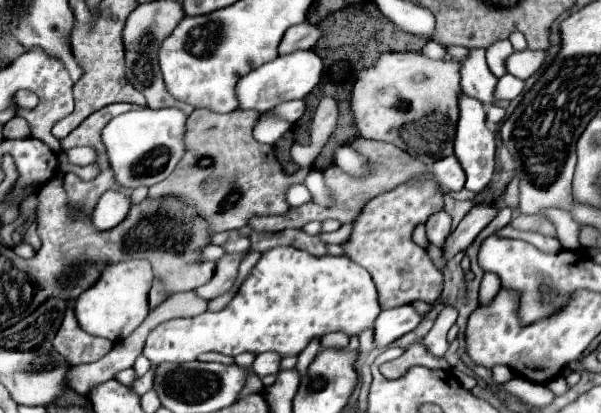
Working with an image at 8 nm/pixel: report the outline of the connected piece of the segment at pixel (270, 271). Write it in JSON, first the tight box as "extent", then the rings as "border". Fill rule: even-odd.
{"extent":[142,246,380,366],"border":[[[276,246],[262,254],[224,310],[162,322],[148,334],[142,354],[152,366],[160,362],[190,362],[202,352],[220,352],[232,358],[242,352],[298,356],[316,336],[322,338],[330,332],[362,334],[374,326],[380,312],[372,276],[350,258],[310,256],[290,246]]]}

